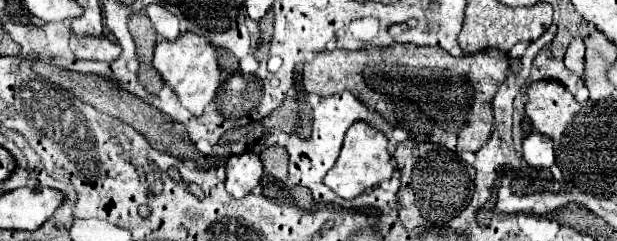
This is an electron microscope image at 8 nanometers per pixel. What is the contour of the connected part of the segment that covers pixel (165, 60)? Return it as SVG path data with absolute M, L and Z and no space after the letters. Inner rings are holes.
M184 32L174 42L170 40L158 42L154 50L154 68L160 72L164 82L178 94L182 106L190 110L194 116L200 116L204 112L204 106L212 102L212 98L216 96L216 90L222 84L222 78L220 78L222 70L216 60L214 46L210 44L210 40L194 32Z

